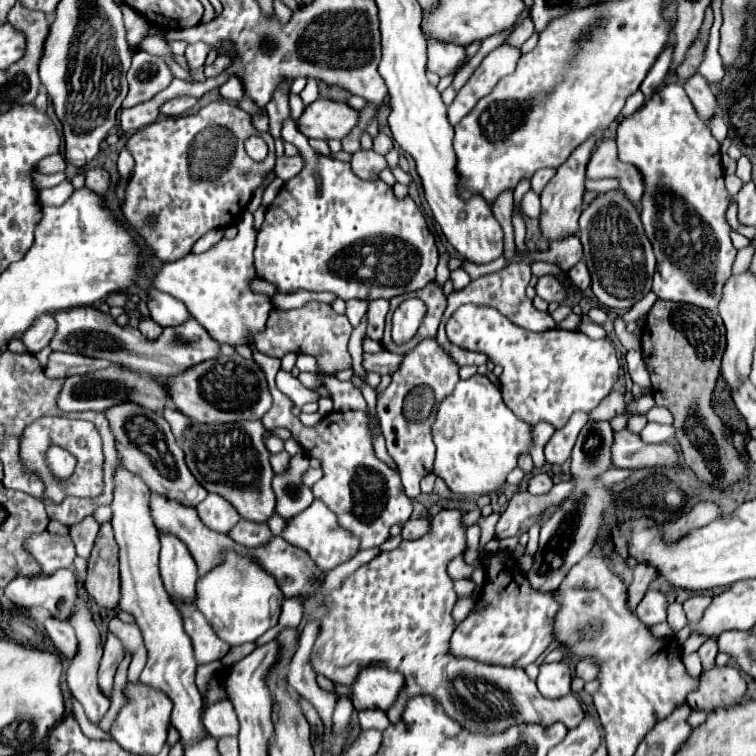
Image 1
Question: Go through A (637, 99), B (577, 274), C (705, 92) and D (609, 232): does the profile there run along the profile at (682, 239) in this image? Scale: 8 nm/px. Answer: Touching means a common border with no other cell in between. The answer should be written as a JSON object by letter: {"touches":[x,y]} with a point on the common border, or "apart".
{"A":{"touches":[635,111]},"B":"apart","C":{"touches":[692,104]},"D":{"touches":[651,246]}}

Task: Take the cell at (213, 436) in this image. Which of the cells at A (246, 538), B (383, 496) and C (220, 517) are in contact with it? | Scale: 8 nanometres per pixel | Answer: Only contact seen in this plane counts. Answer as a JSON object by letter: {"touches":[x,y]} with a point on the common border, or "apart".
{"A":{"touches":[254,521]},"B":{"touches":[263,425]},"C":{"touches":[228,501]}}

